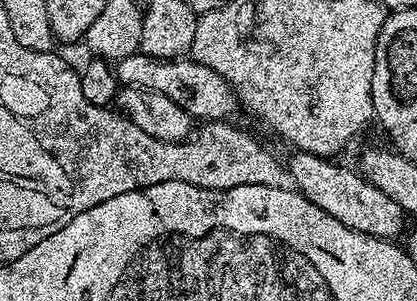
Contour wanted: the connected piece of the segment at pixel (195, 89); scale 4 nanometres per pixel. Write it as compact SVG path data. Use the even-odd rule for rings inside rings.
M138 52L121 59L113 70L120 86L148 89L157 91L161 95L169 95L169 99L173 99L177 107L184 109L192 119L199 123L221 121L228 116L226 113L240 112L241 109L239 99L230 83L221 75L217 75L213 67L205 67L194 59L157 61Z

